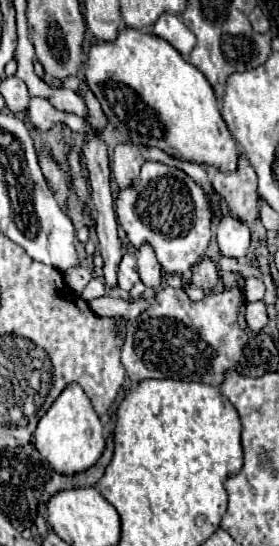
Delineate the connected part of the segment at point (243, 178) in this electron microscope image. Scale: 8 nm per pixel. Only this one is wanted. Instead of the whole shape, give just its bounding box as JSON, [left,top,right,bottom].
[205,153,259,225]

